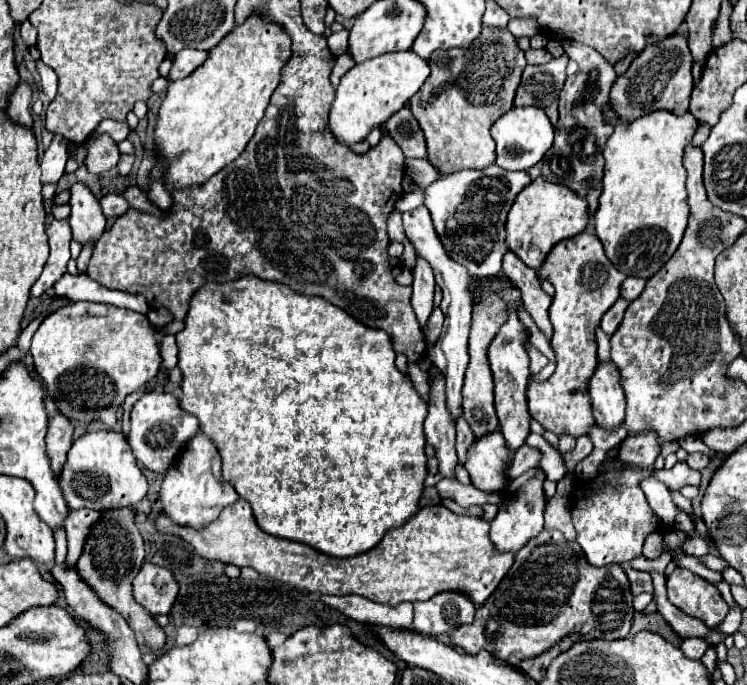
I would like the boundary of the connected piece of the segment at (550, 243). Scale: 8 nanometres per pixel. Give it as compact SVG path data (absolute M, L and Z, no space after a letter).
M533 179L515 199L507 217L507 247L531 269L539 269L547 253L561 241L583 233L587 227L587 201L563 185Z

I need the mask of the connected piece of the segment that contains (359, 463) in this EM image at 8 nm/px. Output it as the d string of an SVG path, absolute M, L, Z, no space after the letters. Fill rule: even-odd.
M251 275L239 277L227 283L207 283L197 289L189 301L185 329L175 335L179 347L179 369L183 373L181 383L181 409L199 419L201 431L215 443L223 463L223 479L231 483L237 495L251 503L257 525L269 535L307 543L317 551L331 557L353 557L375 547L389 529L405 525L419 509L419 497L423 493L423 481L427 475L427 457L423 453L423 421L427 405L415 391L409 377L401 375L395 367L395 349L387 333L371 329L355 321L343 309L331 305L323 297L309 297L289 289L289 285L255 279Z

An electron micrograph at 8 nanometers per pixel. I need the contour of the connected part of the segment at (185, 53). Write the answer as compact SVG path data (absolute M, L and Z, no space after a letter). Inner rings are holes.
M183 49L175 55L175 65L169 73L169 79L185 79L187 75L191 75L199 65L203 65L207 61L209 53L199 53L195 49Z

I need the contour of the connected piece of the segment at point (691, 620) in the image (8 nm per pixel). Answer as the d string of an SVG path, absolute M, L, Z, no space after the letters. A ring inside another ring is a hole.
M655 573L653 577L653 585L655 585L655 597L657 597L657 611L669 621L669 625L675 629L675 633L679 633L681 637L705 637L709 639L711 645L719 643L725 639L725 635L711 631L709 627L703 625L703 621L683 613L679 607L675 607L669 599L667 599L667 587L665 587L665 577Z

